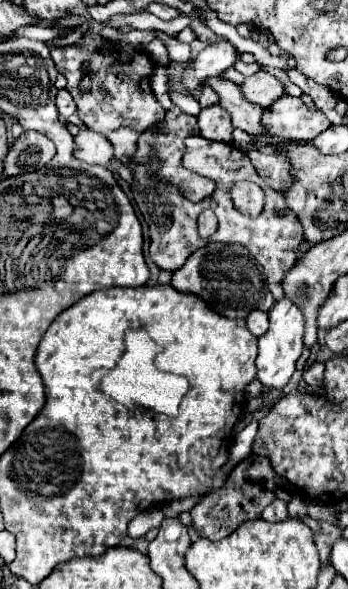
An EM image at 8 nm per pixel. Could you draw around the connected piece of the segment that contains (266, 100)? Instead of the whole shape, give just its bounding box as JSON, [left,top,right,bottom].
[241,71,285,107]

